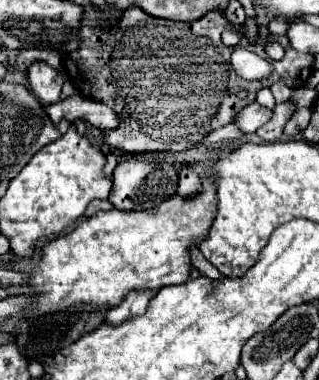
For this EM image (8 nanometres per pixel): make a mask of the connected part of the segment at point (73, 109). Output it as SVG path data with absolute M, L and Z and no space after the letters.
M74 95L74 97L68 97L54 105L48 105L46 113L50 115L54 125L58 125L60 119L68 119L68 121L84 119L102 131L110 131L110 129L116 129L116 125L120 123L118 113L112 111L108 105L92 101L92 99L84 99L80 95Z

